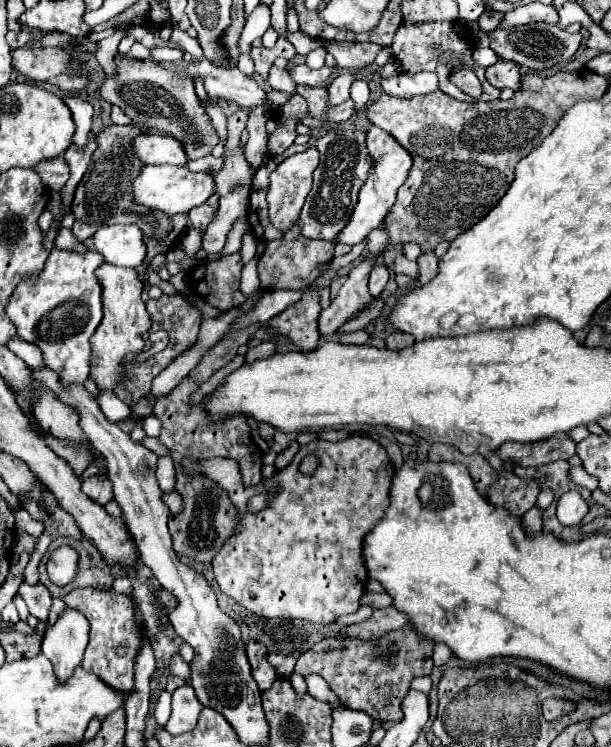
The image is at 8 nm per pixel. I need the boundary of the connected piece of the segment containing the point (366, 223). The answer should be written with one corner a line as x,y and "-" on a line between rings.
372,127
372,129
368,129
366,143
368,143
368,149
370,149
370,155
372,155
372,169
368,173
366,183
360,189
358,203
354,207
354,213
352,213
346,229
342,229
342,233
338,233
338,241
334,241
334,243
356,245
364,237
368,237
368,233
374,227
378,227
384,221
384,217
388,215
388,211
392,209
392,205
396,201
396,191
406,181
406,177
410,173
410,167
412,167
410,153
390,133
386,133
378,127

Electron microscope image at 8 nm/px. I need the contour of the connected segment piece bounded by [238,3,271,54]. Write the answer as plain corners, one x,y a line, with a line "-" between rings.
258,4
255,10
249,15
245,23
238,46
240,54
251,51
251,43
262,35
271,26
270,9
265,4

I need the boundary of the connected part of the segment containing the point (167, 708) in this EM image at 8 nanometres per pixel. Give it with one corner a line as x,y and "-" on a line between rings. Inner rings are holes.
163,690
160,694
160,697
156,703
154,717
157,724
164,728
171,714
171,693

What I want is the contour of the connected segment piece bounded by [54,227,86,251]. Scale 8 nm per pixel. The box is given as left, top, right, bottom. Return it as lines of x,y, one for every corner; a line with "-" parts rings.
60,229
58,235
56,235
56,247
58,249
72,249
72,251
86,251
86,247
82,243
78,243
78,239
74,239
72,231
70,229

